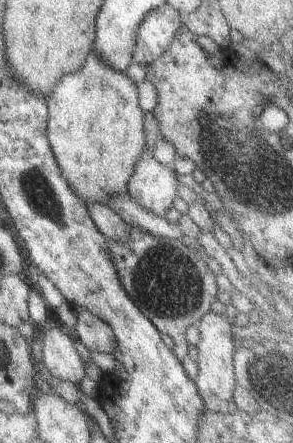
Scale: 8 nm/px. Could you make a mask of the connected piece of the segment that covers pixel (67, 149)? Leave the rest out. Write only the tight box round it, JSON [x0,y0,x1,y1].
[45,51,145,205]

